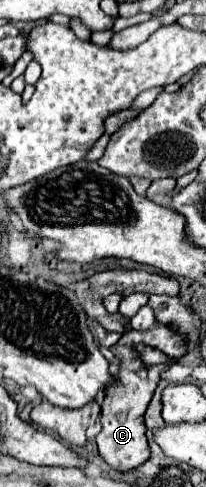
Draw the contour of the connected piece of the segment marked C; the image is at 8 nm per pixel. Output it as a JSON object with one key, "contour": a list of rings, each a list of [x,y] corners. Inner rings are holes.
{"contour":[[[158,323],[150,329],[150,331],[128,331],[122,335],[122,339],[112,345],[112,351],[116,357],[122,359],[122,369],[116,377],[116,383],[112,383],[106,391],[106,397],[102,401],[102,431],[96,435],[96,445],[98,445],[98,453],[100,457],[116,471],[132,471],[136,467],[140,467],[142,463],[148,461],[150,457],[150,447],[146,441],[146,425],[144,425],[144,411],[152,399],[152,393],[158,385],[160,373],[164,369],[168,369],[168,365],[156,365],[156,367],[144,367],[140,363],[140,359],[134,355],[132,347],[136,343],[144,343],[150,347],[156,347],[160,351],[164,351],[166,355],[170,355],[172,359],[178,359],[184,353],[184,345],[186,341],[176,335],[176,331],[172,331],[170,327],[158,327]]]}

